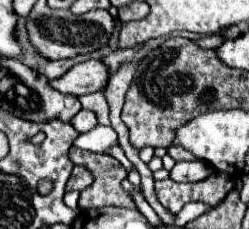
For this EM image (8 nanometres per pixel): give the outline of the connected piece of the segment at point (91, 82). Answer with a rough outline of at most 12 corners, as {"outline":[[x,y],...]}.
{"outline":[[102,61],[74,65],[50,85],[62,93],[102,91],[110,69]]}

